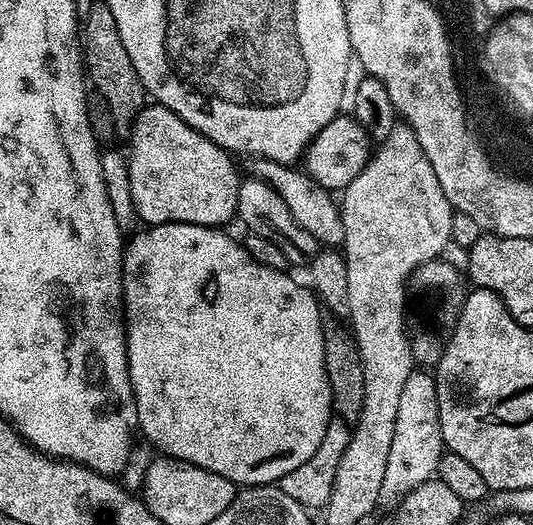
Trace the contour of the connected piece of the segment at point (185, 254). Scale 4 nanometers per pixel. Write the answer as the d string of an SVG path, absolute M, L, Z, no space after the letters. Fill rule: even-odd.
M154 224L144 229L133 241L126 243L123 248L123 259L121 261L121 281L125 287L125 349L129 355L129 377L133 387L133 401L137 407L137 428L154 444L158 453L166 456L173 456L176 460L191 462L203 470L211 470L215 474L223 474L232 484L238 486L273 486L295 470L297 466L307 462L318 450L320 443L323 442L324 435L327 434L327 428L330 421L334 419L333 399L331 398L331 386L327 378L325 369L325 339L323 338L323 319L321 320L322 305L319 303L316 295L308 287L300 288L295 281L289 277L288 271L280 272L271 270L271 266L263 266L263 262L255 262L255 258L246 250L244 243L240 239L232 240L220 227L208 228L198 224Z

